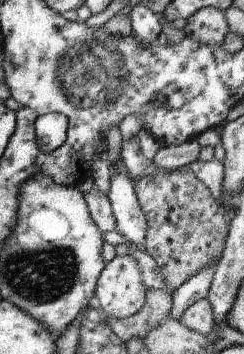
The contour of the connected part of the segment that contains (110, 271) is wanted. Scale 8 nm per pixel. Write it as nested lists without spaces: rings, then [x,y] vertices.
[[[131,254],[115,255],[99,275],[94,305],[105,316],[122,320],[138,313],[148,294],[137,259]]]

